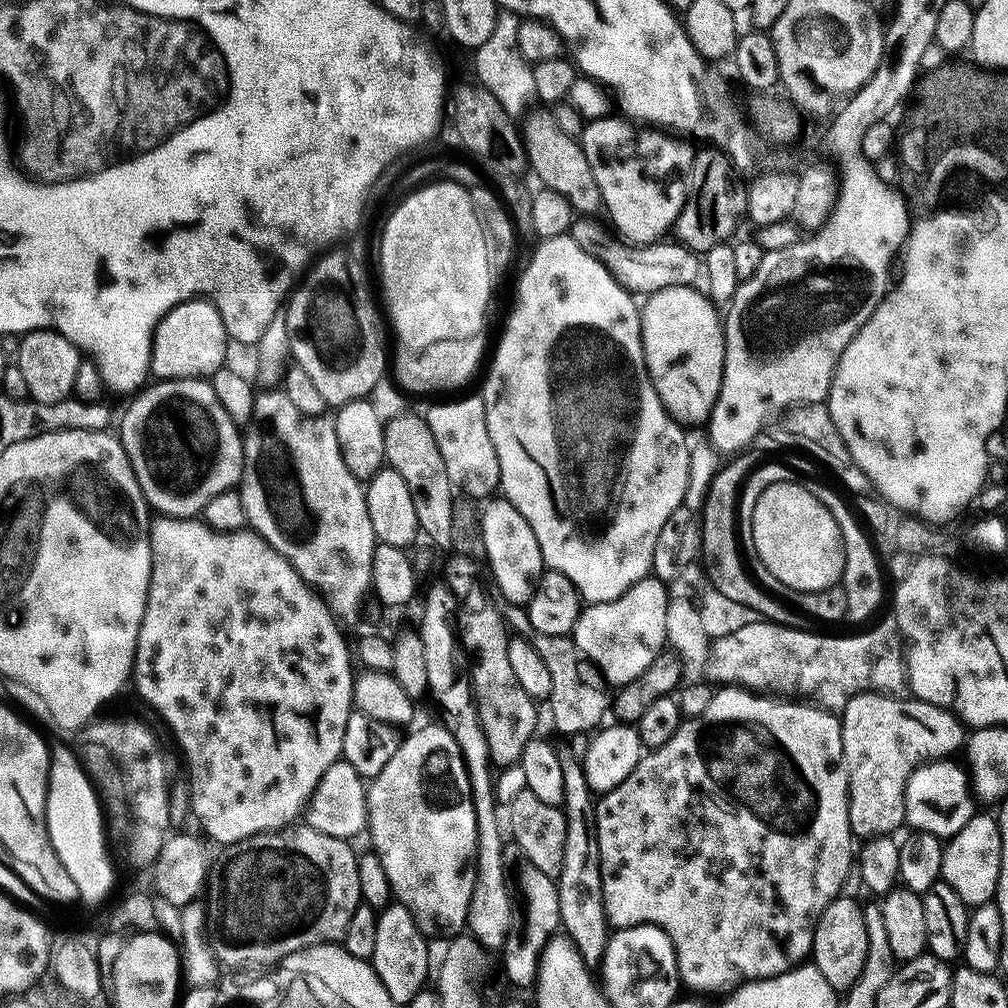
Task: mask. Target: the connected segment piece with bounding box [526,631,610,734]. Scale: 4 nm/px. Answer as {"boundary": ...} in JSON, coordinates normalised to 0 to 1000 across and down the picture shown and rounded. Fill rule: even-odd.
{"boundary":[[[527,626],[523,628],[522,633],[526,641],[534,645],[538,657],[542,657],[542,666],[546,668],[546,688],[542,692],[542,699],[544,698],[545,704],[548,705],[549,720],[556,726],[562,726],[561,728],[586,727],[596,717],[594,714],[598,712],[599,705],[604,705],[605,690],[593,680],[579,676],[579,671],[575,668],[577,652],[566,630],[543,631]]]}

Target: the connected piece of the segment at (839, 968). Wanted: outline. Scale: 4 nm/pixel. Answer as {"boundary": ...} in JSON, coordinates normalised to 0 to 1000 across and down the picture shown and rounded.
{"boundary":[[[834,887],[829,892],[824,893],[815,903],[815,907],[810,910],[810,922],[808,923],[808,935],[806,936],[805,955],[809,956],[810,961],[823,974],[823,978],[831,986],[840,985],[841,981],[847,978],[847,974],[853,968],[853,963],[859,950],[861,941],[861,932],[859,931],[859,915],[855,904],[854,894],[844,893],[841,887]]]}

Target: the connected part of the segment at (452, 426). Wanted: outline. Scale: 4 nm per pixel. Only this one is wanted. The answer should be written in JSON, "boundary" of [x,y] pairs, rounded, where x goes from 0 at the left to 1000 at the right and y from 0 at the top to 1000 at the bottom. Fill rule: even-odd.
{"boundary":[[[479,392],[460,393],[457,397],[429,401],[425,405],[423,416],[424,432],[428,439],[433,440],[435,447],[438,449],[438,458],[442,458],[442,470],[446,470],[448,481],[455,487],[457,484],[460,487],[457,489],[464,494],[487,493],[496,482],[496,463],[490,438],[486,438],[486,427],[482,423]]]}

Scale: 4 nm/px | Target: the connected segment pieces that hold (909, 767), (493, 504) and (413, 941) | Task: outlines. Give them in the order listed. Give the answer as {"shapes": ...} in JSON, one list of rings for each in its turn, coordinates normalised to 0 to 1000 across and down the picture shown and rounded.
{"shapes":[[[[857,687],[854,690],[848,690],[844,696],[835,704],[835,713],[833,714],[833,735],[837,741],[837,759],[841,765],[841,811],[843,812],[843,819],[845,820],[846,830],[868,831],[870,829],[879,829],[888,826],[888,821],[892,817],[898,816],[897,812],[897,785],[899,784],[899,776],[903,772],[903,768],[912,762],[914,758],[922,754],[931,754],[940,752],[945,749],[944,745],[948,741],[955,739],[958,734],[957,719],[939,702],[932,702],[918,694],[910,694],[908,692],[894,692],[884,688],[874,688],[872,687]]],[[[488,494],[481,500],[484,501],[479,501],[476,521],[482,560],[488,563],[492,583],[501,591],[499,594],[505,599],[523,601],[532,584],[532,577],[542,563],[538,546],[534,542],[534,534],[530,534],[530,526],[526,526],[526,518],[522,518],[522,514],[514,510],[514,506],[505,496]]],[[[390,895],[376,906],[375,932],[371,934],[371,946],[367,955],[394,998],[403,998],[422,979],[425,937],[426,934],[415,923],[407,903],[401,898]]]]}

